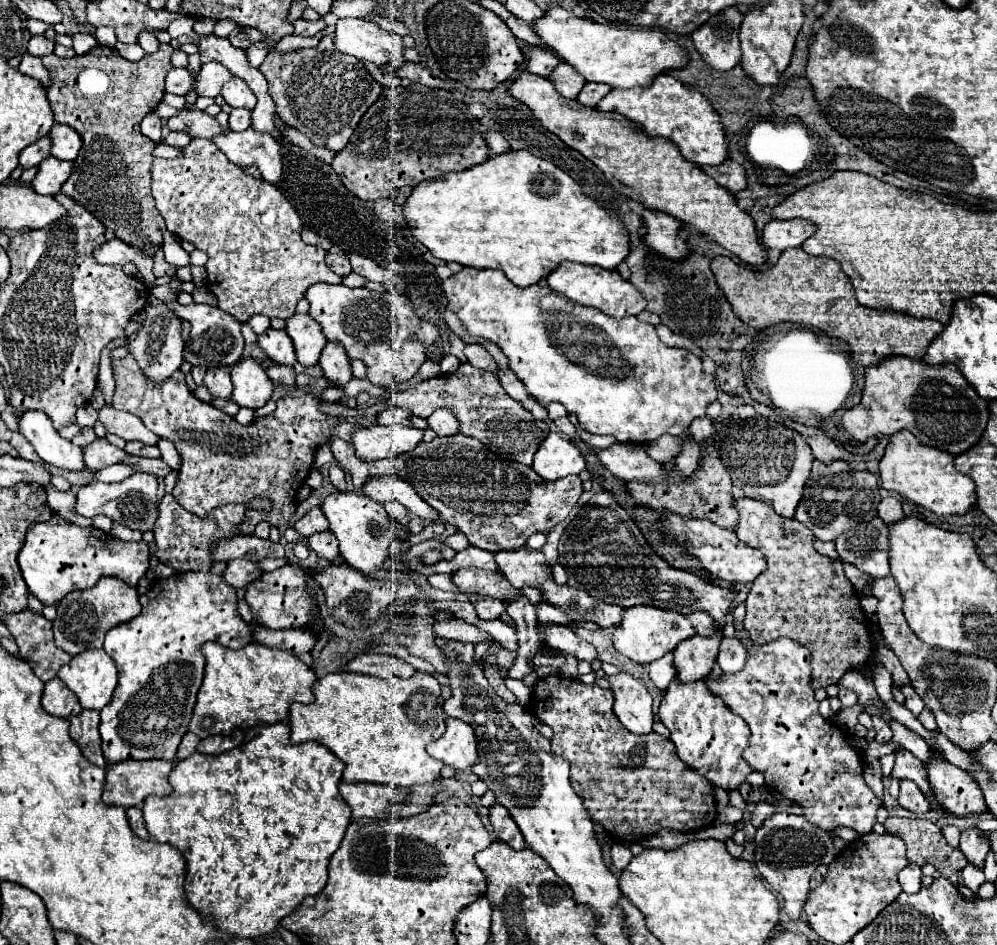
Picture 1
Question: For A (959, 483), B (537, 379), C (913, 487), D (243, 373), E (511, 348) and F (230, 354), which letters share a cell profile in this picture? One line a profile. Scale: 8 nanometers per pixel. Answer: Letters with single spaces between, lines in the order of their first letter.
A C
B E
D
F

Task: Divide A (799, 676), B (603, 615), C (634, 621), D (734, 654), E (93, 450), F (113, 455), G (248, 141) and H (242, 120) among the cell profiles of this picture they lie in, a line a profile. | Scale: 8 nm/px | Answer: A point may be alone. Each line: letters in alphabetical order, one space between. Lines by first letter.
A
B
C
D
E F
G
H

